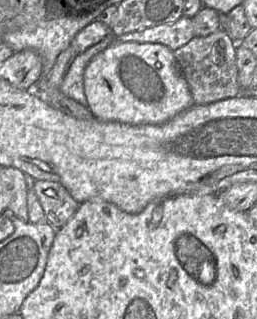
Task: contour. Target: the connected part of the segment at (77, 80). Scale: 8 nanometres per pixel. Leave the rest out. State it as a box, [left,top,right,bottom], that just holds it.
[59,33,115,107]

